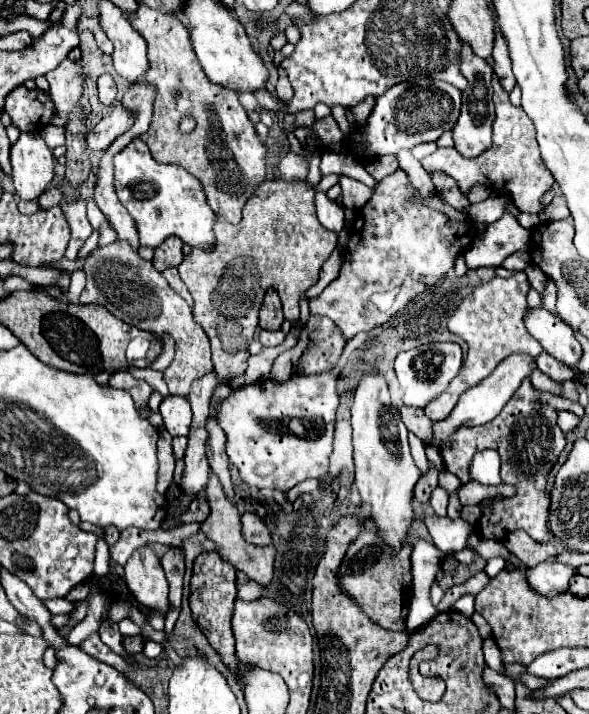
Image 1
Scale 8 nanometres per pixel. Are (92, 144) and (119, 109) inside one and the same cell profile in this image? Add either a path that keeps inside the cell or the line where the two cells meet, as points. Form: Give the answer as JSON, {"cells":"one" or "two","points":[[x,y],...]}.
{"cells":"one","points":[[108,136]]}

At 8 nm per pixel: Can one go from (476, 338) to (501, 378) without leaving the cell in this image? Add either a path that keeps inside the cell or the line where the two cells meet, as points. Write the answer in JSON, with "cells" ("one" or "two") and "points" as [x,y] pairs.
{"cells":"two","points":[[455,407],[462,393],[488,378],[501,363],[501,360],[510,356],[513,352],[522,352],[536,357]]}

